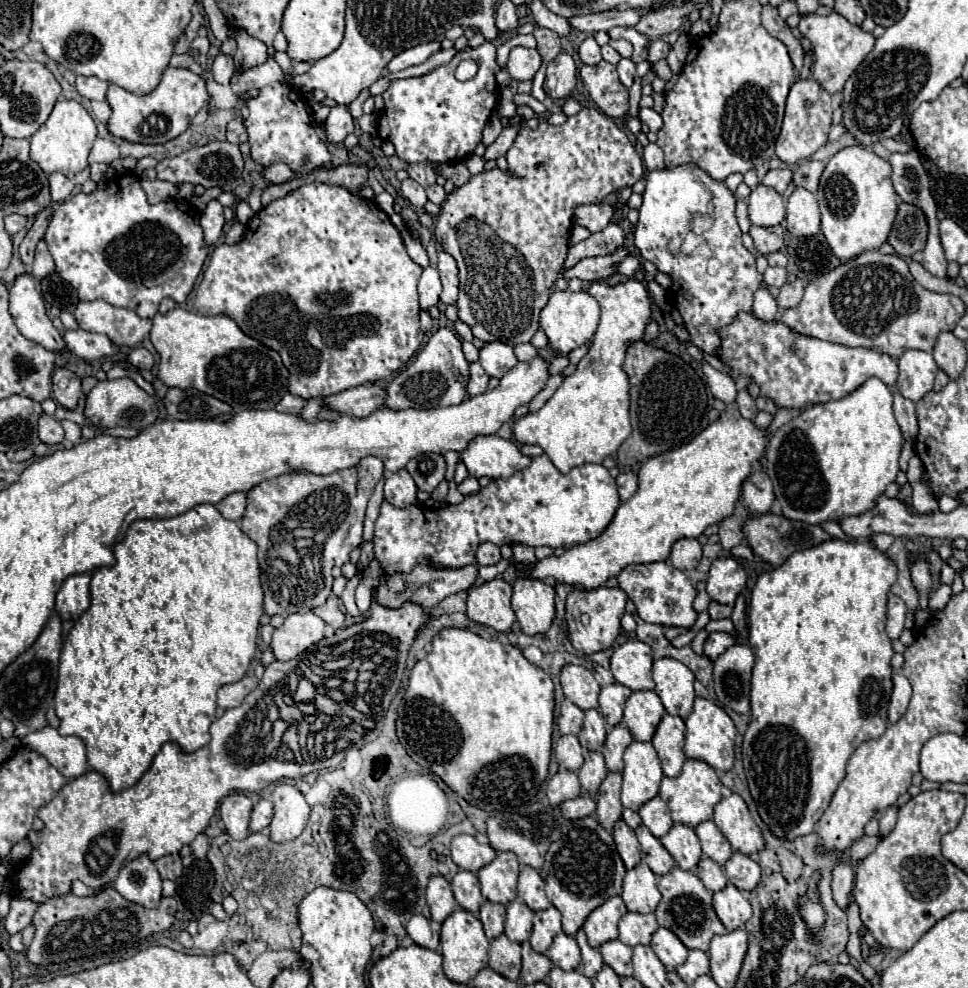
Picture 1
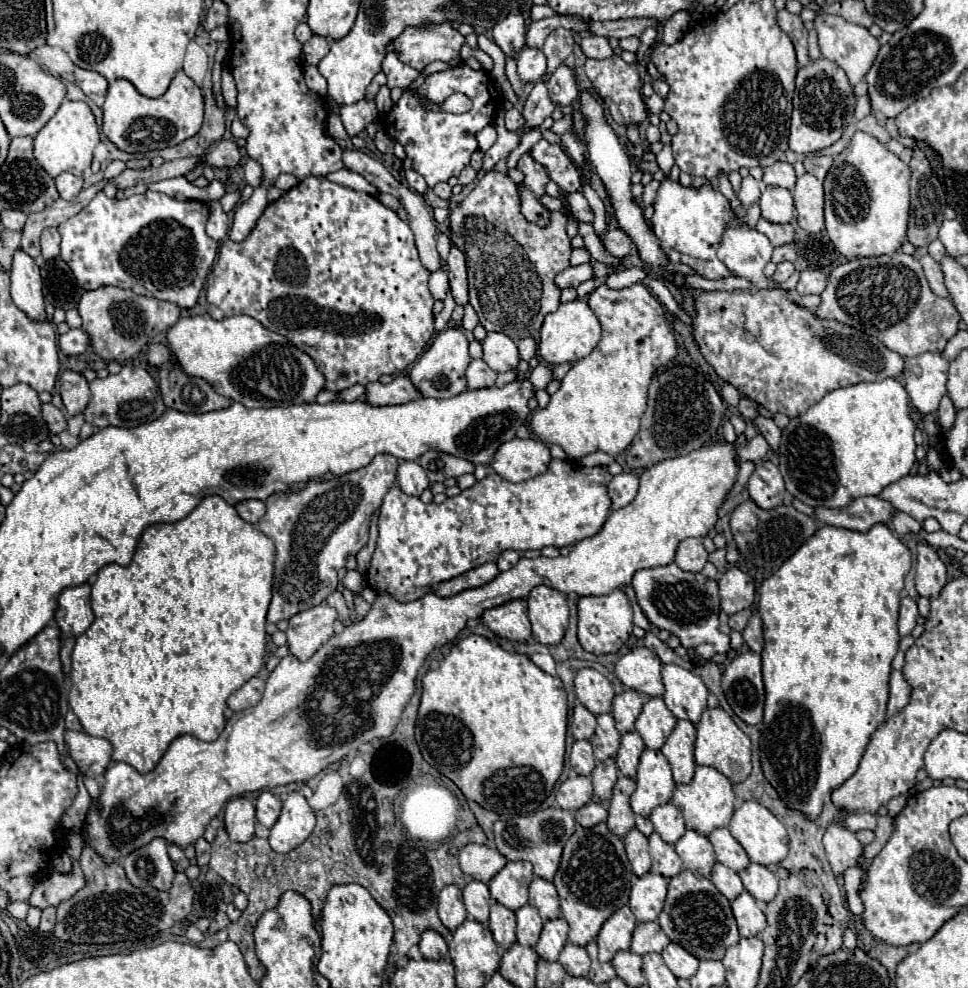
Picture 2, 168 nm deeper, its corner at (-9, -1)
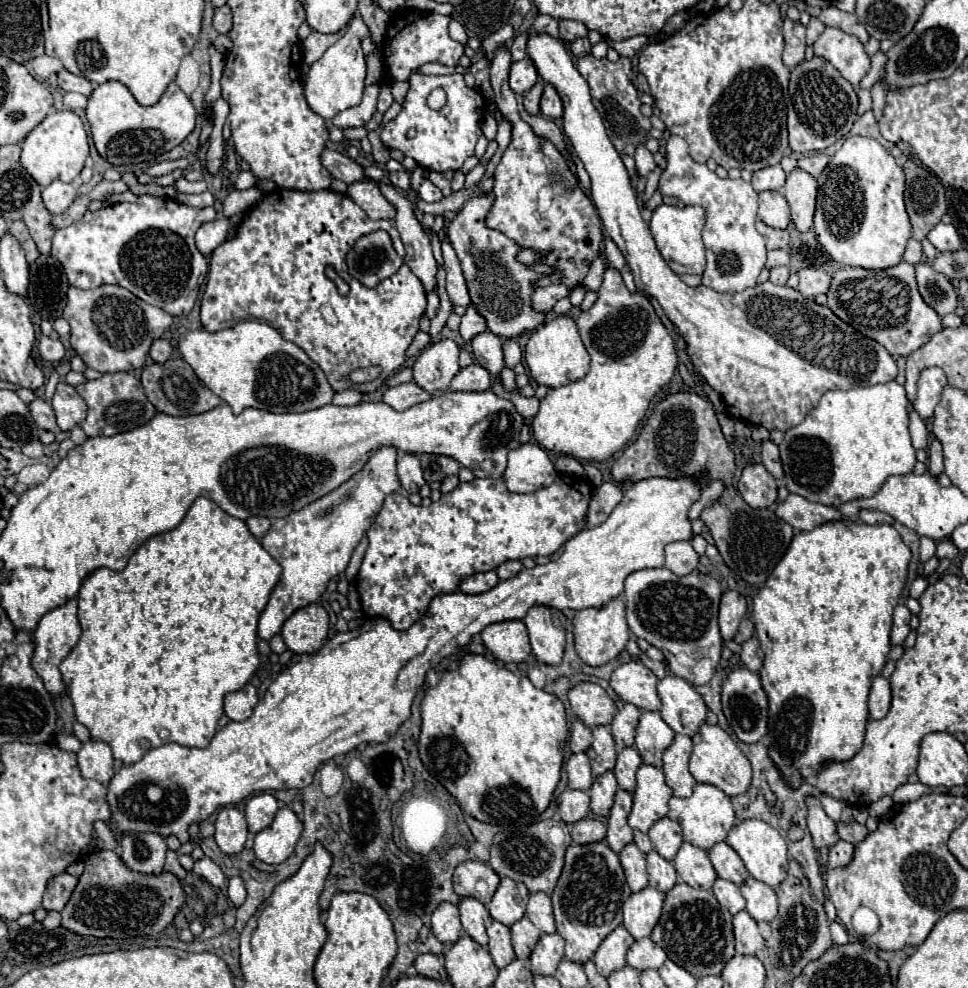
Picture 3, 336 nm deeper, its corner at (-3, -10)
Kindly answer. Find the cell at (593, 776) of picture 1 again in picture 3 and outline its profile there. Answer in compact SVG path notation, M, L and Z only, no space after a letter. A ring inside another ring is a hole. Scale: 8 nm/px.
M605 772L603 776L593 780L593 786L589 790L591 794L591 812L595 816L607 818L609 810L613 806L613 798L617 792L617 780L613 776L613 772Z

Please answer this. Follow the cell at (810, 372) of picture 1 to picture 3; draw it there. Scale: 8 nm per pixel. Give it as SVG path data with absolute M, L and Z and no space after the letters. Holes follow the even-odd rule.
M531 32L527 38L527 54L533 60L539 78L551 84L563 102L563 132L569 138L571 146L575 148L577 156L581 158L585 170L591 176L591 196L593 204L601 216L601 222L607 234L623 252L639 290L649 296L655 296L665 310L667 318L679 328L681 336L687 342L687 354L695 366L695 372L703 376L703 380L723 396L727 410L733 418L745 420L755 426L763 426L767 430L781 430L787 432L789 428L797 426L815 406L817 400L827 390L849 390L857 386L869 386L879 382L891 382L897 376L897 364L891 354L875 340L863 336L853 326L843 322L839 316L831 312L829 306L817 304L811 298L801 296L801 292L789 286L777 286L773 282L763 282L753 288L735 294L715 292L707 286L691 288L687 286L663 260L661 252L655 246L655 240L649 232L649 224L641 218L639 204L635 190L631 186L629 174L621 162L619 152L613 148L611 140L605 134L603 122L599 112L595 110L589 94L587 80L577 72L565 44L557 38Z

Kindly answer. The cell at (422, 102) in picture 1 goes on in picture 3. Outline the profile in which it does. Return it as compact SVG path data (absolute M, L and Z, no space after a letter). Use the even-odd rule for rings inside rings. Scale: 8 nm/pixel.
M413 70L409 78L409 90L403 102L403 110L397 114L395 120L391 120L383 132L381 142L387 148L397 148L405 156L411 156L419 166L427 170L447 172L457 170L463 166L463 162L473 156L475 144L481 136L481 110L485 106L483 96L477 90L471 90L463 82L463 74L447 74L447 76L425 76L419 70ZM433 88L445 88L447 92L447 104L441 110L431 110L427 106L427 96L433 92ZM415 128L417 134L413 138L407 138L407 130Z

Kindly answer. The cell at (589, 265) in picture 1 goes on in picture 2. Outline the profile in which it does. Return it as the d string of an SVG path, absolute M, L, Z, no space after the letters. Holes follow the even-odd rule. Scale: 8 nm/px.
M585 263L585 265L577 265L577 267L567 267L563 273L557 275L555 283L557 287L565 289L565 287L577 287L579 283L587 281L587 279L595 279L593 275L593 265Z

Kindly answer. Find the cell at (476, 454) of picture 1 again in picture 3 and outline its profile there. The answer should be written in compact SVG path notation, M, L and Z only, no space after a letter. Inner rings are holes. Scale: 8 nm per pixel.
M521 444L509 452L505 484L511 492L535 492L553 484L557 472L539 444Z

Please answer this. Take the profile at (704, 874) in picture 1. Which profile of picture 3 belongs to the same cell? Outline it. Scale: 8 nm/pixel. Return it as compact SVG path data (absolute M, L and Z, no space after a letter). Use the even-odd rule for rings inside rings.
M719 878L713 884L713 894L719 900L719 904L723 908L727 908L731 914L737 914L737 912L741 912L745 908L745 898L741 896L739 886L733 884L733 882L727 882L727 880Z

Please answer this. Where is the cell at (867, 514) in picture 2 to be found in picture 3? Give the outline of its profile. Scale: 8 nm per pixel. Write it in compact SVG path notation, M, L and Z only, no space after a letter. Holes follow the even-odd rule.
M789 494L785 498L785 502L777 502L775 514L779 518L783 518L787 524L791 524L795 532L813 530L815 526L819 526L823 522L843 518L833 506L813 504L813 502L805 500L803 496L793 496L793 494Z

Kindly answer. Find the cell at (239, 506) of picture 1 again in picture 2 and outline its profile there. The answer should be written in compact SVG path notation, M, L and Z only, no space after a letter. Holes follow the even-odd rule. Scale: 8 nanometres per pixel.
M247 499L247 501L241 501L235 505L239 517L247 523L257 523L263 515L265 515L265 503L263 501L257 501L257 499Z

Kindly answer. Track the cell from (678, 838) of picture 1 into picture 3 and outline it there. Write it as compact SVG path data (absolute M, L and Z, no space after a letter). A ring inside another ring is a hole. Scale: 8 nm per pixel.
M689 842L681 844L673 864L679 878L693 888L711 890L713 882L717 880L717 872L709 860L709 854Z

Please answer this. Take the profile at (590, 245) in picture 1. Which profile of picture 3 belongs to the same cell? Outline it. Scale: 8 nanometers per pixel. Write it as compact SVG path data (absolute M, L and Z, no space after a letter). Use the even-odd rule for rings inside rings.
M611 238L605 240L605 258L607 258L607 264L609 266L613 266L617 270L623 270L625 268L625 258L623 258L621 250L617 248L617 244Z

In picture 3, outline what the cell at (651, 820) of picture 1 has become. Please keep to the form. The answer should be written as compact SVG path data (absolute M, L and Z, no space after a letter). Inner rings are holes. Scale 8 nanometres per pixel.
M661 818L651 826L649 838L651 838L653 848L665 860L673 860L681 842L683 842L683 832L681 832L681 826L677 822L673 822L669 818Z

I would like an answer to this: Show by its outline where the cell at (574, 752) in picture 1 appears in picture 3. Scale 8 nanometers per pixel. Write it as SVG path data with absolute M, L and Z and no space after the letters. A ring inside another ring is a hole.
M573 754L567 762L567 778L569 788L573 790L589 790L593 784L591 776L591 764L587 754Z

